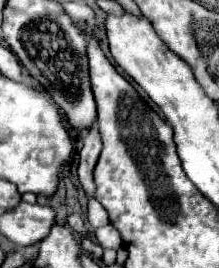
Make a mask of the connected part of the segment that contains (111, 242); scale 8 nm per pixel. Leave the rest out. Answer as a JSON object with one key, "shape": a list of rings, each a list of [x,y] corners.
{"shape":[[[111,224],[97,228],[93,236],[95,236],[95,240],[99,242],[99,246],[103,246],[103,248],[113,248],[113,250],[117,250],[117,248],[121,246],[121,236],[119,236],[119,232],[117,232]]]}

